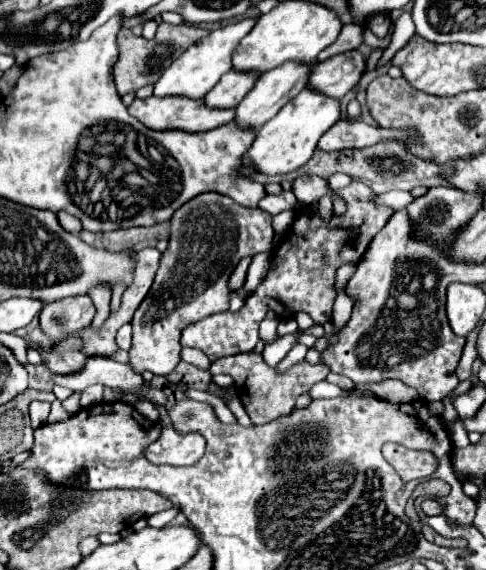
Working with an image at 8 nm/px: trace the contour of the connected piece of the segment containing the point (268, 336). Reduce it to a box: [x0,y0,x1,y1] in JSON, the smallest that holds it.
[259,312,279,344]

